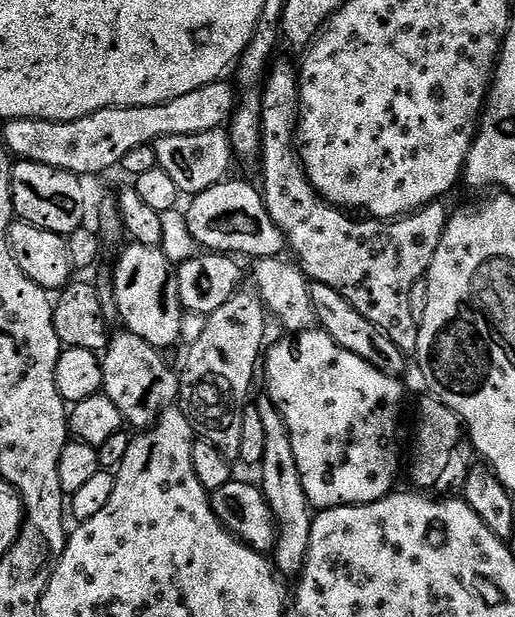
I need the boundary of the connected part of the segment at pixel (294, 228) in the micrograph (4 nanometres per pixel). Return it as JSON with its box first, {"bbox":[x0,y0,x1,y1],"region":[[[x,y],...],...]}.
{"bbox":[259,60,451,358],"region":[[[289,60],[272,61],[268,69],[267,79],[264,81],[261,98],[261,180],[259,187],[261,197],[265,200],[267,214],[279,226],[285,236],[286,245],[297,255],[296,263],[300,271],[312,282],[323,282],[323,286],[331,286],[338,294],[343,294],[371,326],[379,326],[395,346],[407,358],[412,357],[417,351],[419,342],[418,313],[411,298],[411,290],[422,283],[429,275],[429,267],[435,258],[435,250],[439,250],[439,238],[443,238],[443,230],[447,226],[451,215],[450,209],[444,208],[444,203],[427,204],[410,216],[402,216],[395,220],[374,220],[372,218],[357,218],[352,220],[352,215],[346,214],[342,209],[328,204],[319,193],[309,185],[305,170],[299,163],[295,137],[297,134],[297,111],[299,110],[299,88],[297,77],[299,68],[296,63]]]}

